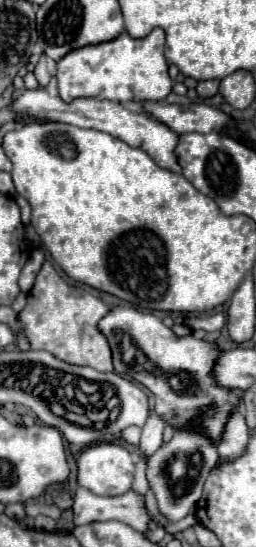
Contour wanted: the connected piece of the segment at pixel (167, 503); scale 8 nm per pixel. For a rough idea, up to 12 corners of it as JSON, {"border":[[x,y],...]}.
{"border":[[196,429],[148,459],[146,479],[160,513],[180,521],[196,509],[218,461]]}

